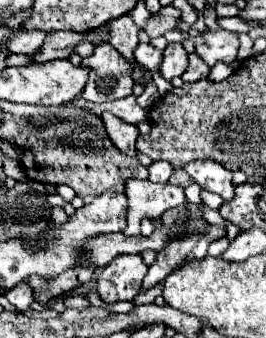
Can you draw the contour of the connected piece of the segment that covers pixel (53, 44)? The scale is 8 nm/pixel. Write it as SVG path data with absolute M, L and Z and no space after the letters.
M108 26L100 28L102 30L102 38L96 38L96 32L64 32L64 30L54 30L54 32L46 32L46 40L44 44L30 54L32 62L50 62L50 60L58 60L58 58L70 58L76 52L76 46L80 42L92 42L92 44L100 44L100 42L108 42L110 38L110 30Z

